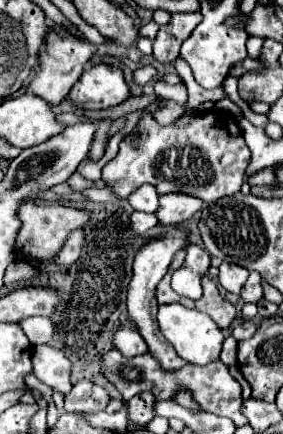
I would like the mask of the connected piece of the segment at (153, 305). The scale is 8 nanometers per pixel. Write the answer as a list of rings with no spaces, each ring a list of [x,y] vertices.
[[[171,229],[167,233],[161,235],[161,239],[153,239],[151,243],[147,243],[145,247],[141,247],[141,251],[137,253],[135,257],[135,263],[133,263],[133,279],[129,283],[129,291],[127,291],[127,311],[129,311],[129,317],[131,321],[137,325],[141,337],[145,339],[145,343],[149,345],[151,349],[151,355],[159,361],[159,365],[165,369],[165,371],[179,371],[181,367],[189,365],[187,361],[183,361],[175,349],[171,349],[171,343],[161,335],[159,331],[159,325],[157,325],[157,319],[155,319],[155,313],[157,313],[157,301],[155,301],[155,285],[163,279],[163,275],[167,273],[167,267],[175,255],[175,251],[179,251],[181,247],[185,247],[185,237],[187,233],[183,229]]]

